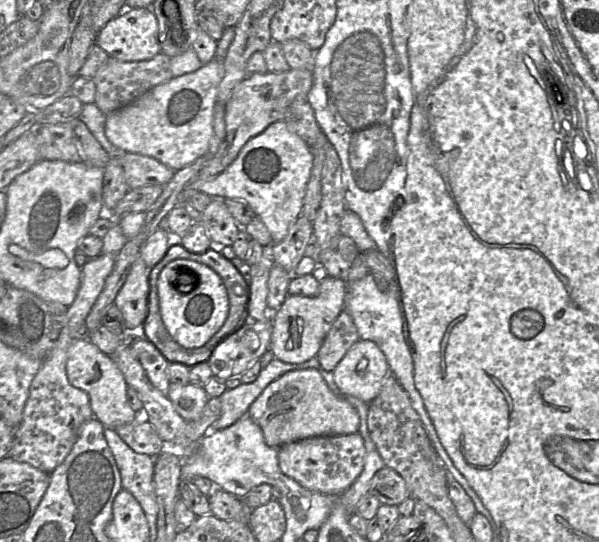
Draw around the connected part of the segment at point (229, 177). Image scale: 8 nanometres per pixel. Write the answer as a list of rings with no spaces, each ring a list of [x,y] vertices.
[[[279,120],[251,138],[237,158],[216,178],[192,180],[183,190],[183,200],[198,192],[212,198],[243,200],[266,225],[273,244],[276,244],[286,237],[301,215],[312,167],[313,154],[307,143],[291,131],[284,120]]]

